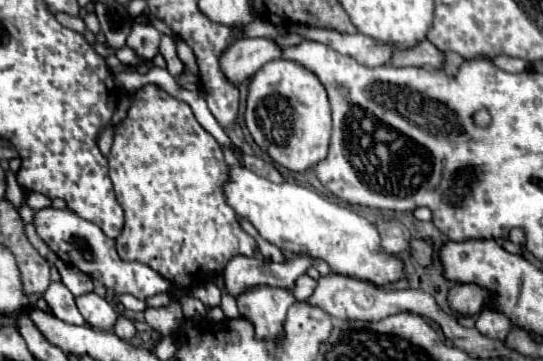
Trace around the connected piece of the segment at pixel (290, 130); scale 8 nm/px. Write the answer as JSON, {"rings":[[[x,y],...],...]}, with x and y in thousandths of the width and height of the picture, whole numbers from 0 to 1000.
{"rings":[[[534,163],[494,169],[460,224],[453,346],[471,402],[534,474],[564,474],[604,424],[611,363],[610,299],[589,219]]]}

